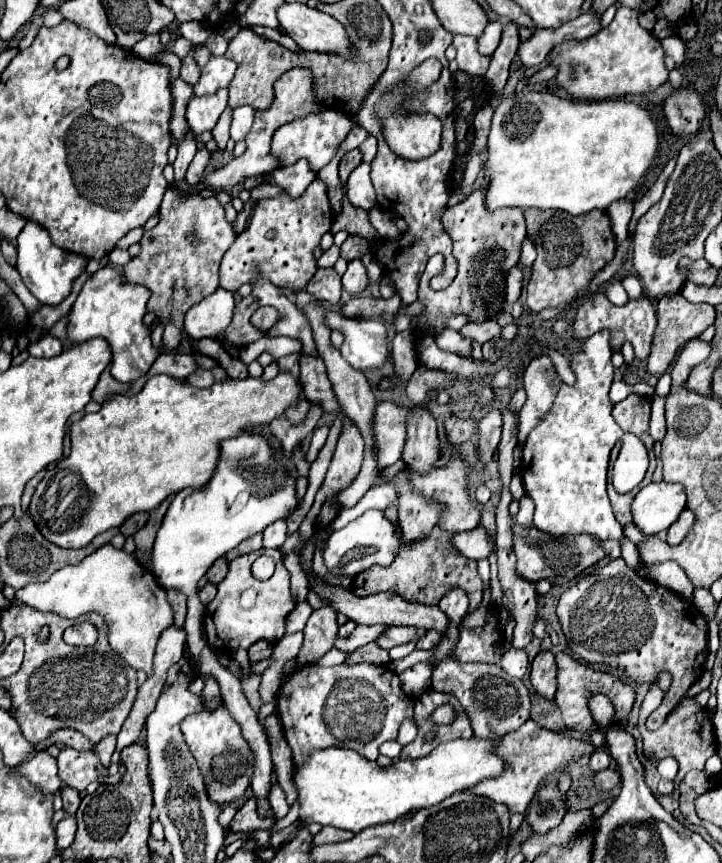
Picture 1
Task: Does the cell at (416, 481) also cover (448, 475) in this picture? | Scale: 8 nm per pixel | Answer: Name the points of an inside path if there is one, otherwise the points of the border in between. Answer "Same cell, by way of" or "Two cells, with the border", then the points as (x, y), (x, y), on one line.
Same cell, by way of (434, 482)

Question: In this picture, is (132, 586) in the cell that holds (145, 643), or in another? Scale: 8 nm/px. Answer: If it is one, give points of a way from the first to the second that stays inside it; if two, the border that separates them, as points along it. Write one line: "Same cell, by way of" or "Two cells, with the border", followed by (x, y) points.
Same cell, by way of (137, 614)

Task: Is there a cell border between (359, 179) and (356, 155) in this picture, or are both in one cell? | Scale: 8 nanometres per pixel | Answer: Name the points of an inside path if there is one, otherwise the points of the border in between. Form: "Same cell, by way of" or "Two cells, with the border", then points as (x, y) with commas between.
Two cells, with the border (345, 187), (349, 174), (351, 174), (351, 172), (353, 172), (355, 168), (358, 168), (364, 161)

